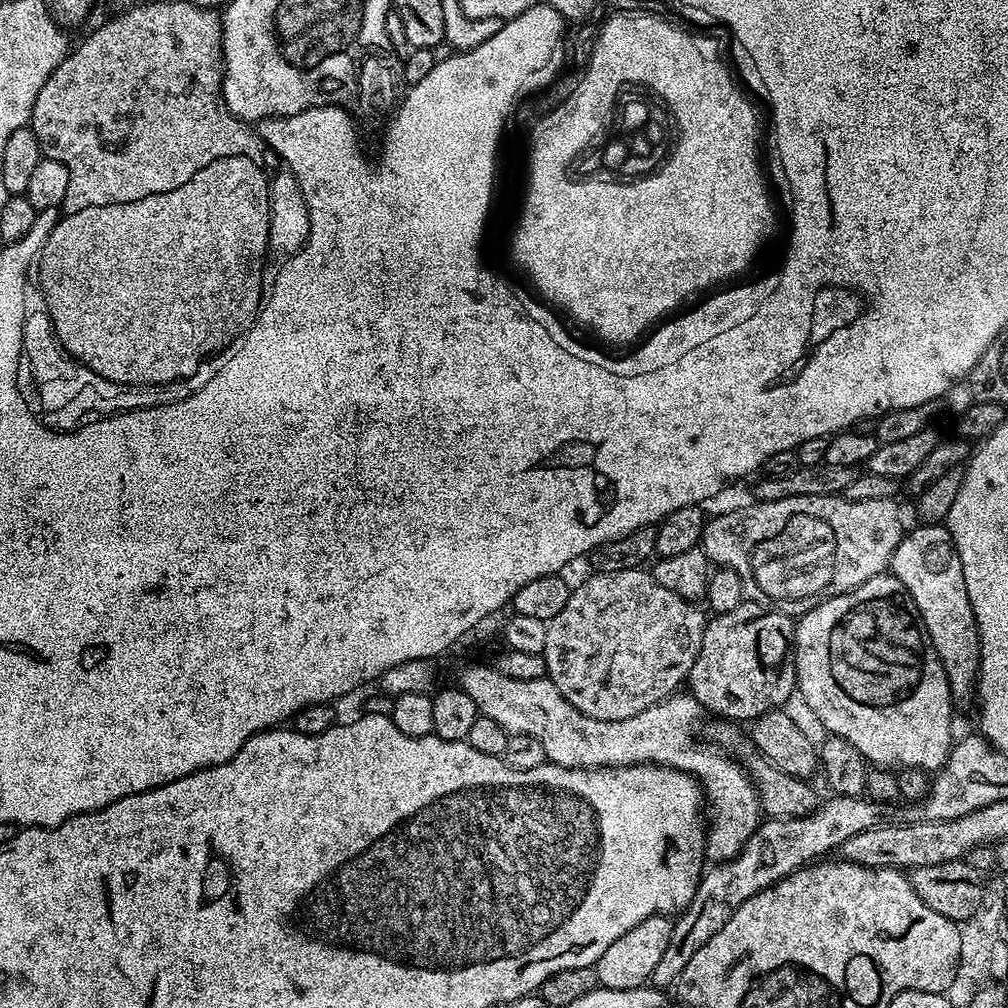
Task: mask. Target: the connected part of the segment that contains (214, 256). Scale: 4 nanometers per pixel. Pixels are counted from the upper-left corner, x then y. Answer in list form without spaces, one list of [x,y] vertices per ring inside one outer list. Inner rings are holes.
[[[223,156],[210,166],[198,170],[190,182],[162,194],[150,194],[141,200],[125,204],[111,204],[87,208],[61,215],[40,259],[40,293],[48,307],[48,317],[52,320],[60,347],[73,361],[83,367],[94,370],[110,382],[129,386],[147,386],[149,384],[171,385],[173,380],[187,380],[201,371],[202,365],[211,357],[212,352],[232,344],[251,325],[260,311],[260,297],[266,283],[264,260],[269,255],[269,177],[264,177],[257,161],[250,156]]]

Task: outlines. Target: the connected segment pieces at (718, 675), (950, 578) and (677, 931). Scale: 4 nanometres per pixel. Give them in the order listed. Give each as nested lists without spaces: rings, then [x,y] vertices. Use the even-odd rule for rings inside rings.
[[[745,602],[734,610],[713,615],[707,621],[700,653],[692,667],[690,695],[700,703],[705,713],[717,712],[717,717],[731,722],[752,722],[764,713],[783,709],[792,692],[794,696],[798,688],[795,643],[793,617],[785,616],[782,612],[770,612],[761,604]]]
[[[921,523],[920,528],[909,531],[900,540],[900,545],[894,550],[890,565],[891,575],[896,576],[906,586],[910,598],[918,606],[924,629],[928,631],[930,642],[938,654],[952,691],[953,701],[973,699],[978,683],[978,669],[980,667],[980,635],[976,619],[970,606],[970,598],[966,590],[966,578],[962,574],[962,562],[952,535],[948,533],[944,524]]]
[[[833,795],[831,799],[825,799],[808,816],[765,819],[733,860],[713,863],[701,875],[694,898],[675,917],[666,954],[662,954],[658,966],[654,966],[651,983],[657,989],[667,989],[667,984],[668,987],[675,985],[682,970],[686,970],[686,962],[690,962],[690,958],[694,958],[694,954],[698,954],[698,950],[702,950],[702,946],[706,946],[706,942],[710,942],[710,938],[722,930],[722,926],[732,917],[732,912],[742,906],[742,902],[792,872],[827,857],[831,853],[828,851],[831,848],[832,851],[839,849],[846,838],[854,838],[854,834],[862,834],[862,830],[870,830],[885,823],[885,805],[875,804],[863,795]]]

